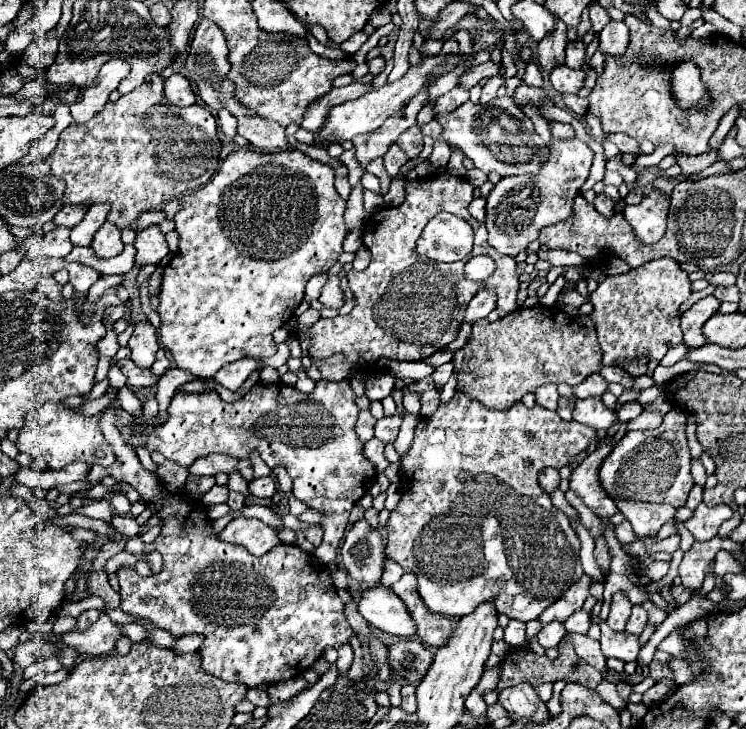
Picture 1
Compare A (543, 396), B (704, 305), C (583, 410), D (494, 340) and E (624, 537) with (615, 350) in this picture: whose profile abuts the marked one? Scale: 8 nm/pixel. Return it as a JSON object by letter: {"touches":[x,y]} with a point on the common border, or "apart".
{"A":"apart","B":{"touches":[680,328]},"C":"apart","D":{"touches":[599,345]},"E":"apart"}

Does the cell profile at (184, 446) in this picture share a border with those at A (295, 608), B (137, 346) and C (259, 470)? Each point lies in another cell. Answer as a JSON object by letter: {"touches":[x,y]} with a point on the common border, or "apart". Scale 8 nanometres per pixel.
{"A":{"touches":[316,558]},"B":"apart","C":{"touches":[260,457]}}

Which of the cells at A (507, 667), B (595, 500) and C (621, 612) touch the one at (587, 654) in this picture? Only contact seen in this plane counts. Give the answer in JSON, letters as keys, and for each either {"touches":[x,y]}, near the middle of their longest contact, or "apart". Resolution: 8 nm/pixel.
{"A":{"touches":[581,657]},"B":"apart","C":"apart"}

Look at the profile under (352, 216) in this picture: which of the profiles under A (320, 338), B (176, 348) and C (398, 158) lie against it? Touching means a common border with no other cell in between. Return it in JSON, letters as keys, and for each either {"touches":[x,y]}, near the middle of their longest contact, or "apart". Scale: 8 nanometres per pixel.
{"A":{"touches":[365,222]},"B":{"touches":[343,217]},"C":"apart"}

